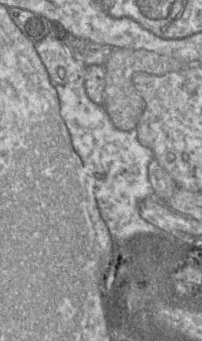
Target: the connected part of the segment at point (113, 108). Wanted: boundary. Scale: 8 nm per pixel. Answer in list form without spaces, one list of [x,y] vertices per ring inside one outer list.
[[[112,48],[107,61],[103,65],[105,71],[105,88],[101,106],[103,106],[111,122],[117,129],[133,131],[144,111],[145,102],[131,82],[132,75],[136,73],[156,76],[164,75],[181,70],[186,66],[185,63],[177,59],[151,51]]]

